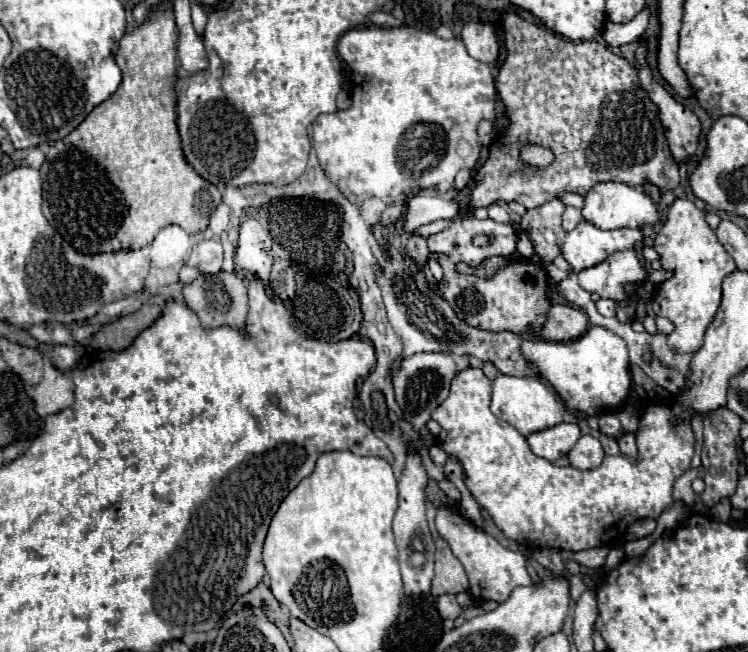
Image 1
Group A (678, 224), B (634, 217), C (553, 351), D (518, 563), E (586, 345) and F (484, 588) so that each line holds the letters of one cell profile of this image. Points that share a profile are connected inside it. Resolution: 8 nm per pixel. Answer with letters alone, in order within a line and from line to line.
A
B
C E
D F

